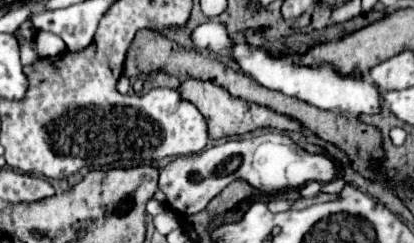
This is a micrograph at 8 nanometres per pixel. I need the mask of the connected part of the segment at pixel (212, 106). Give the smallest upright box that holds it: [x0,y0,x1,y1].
[179,79,303,139]

